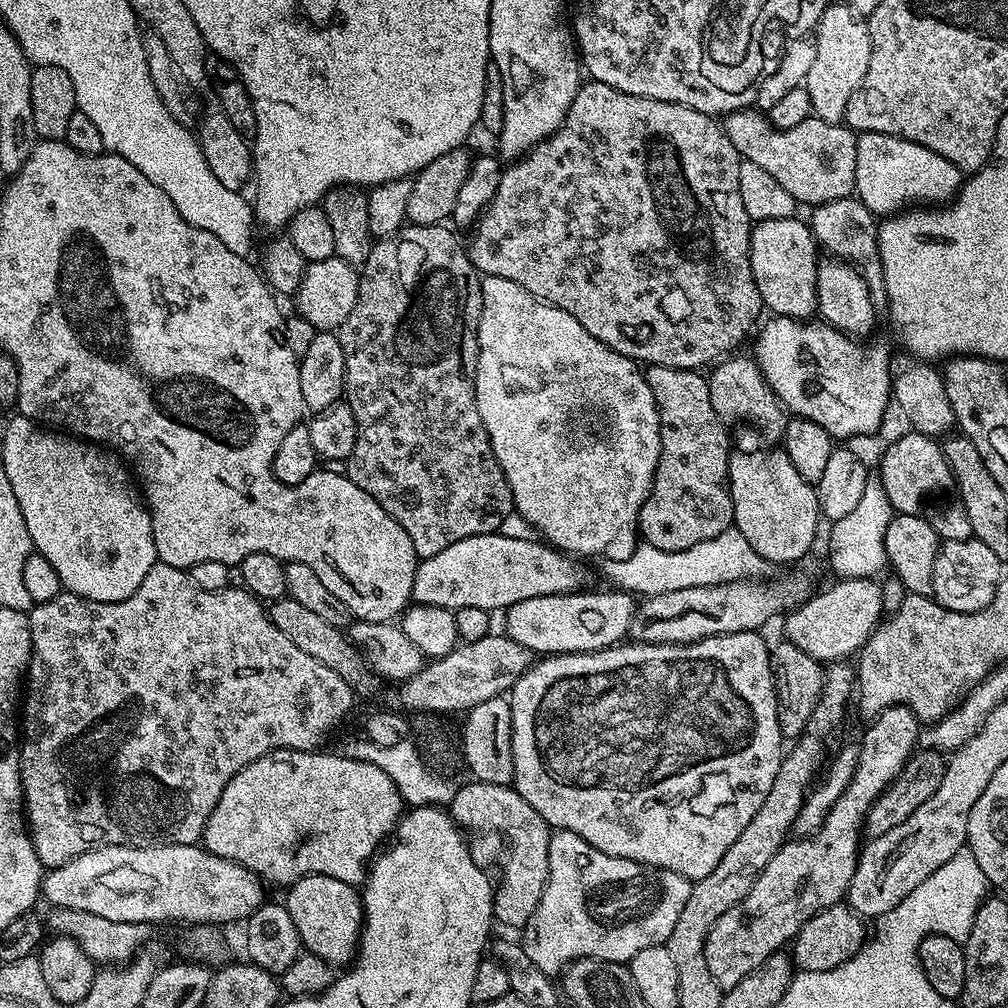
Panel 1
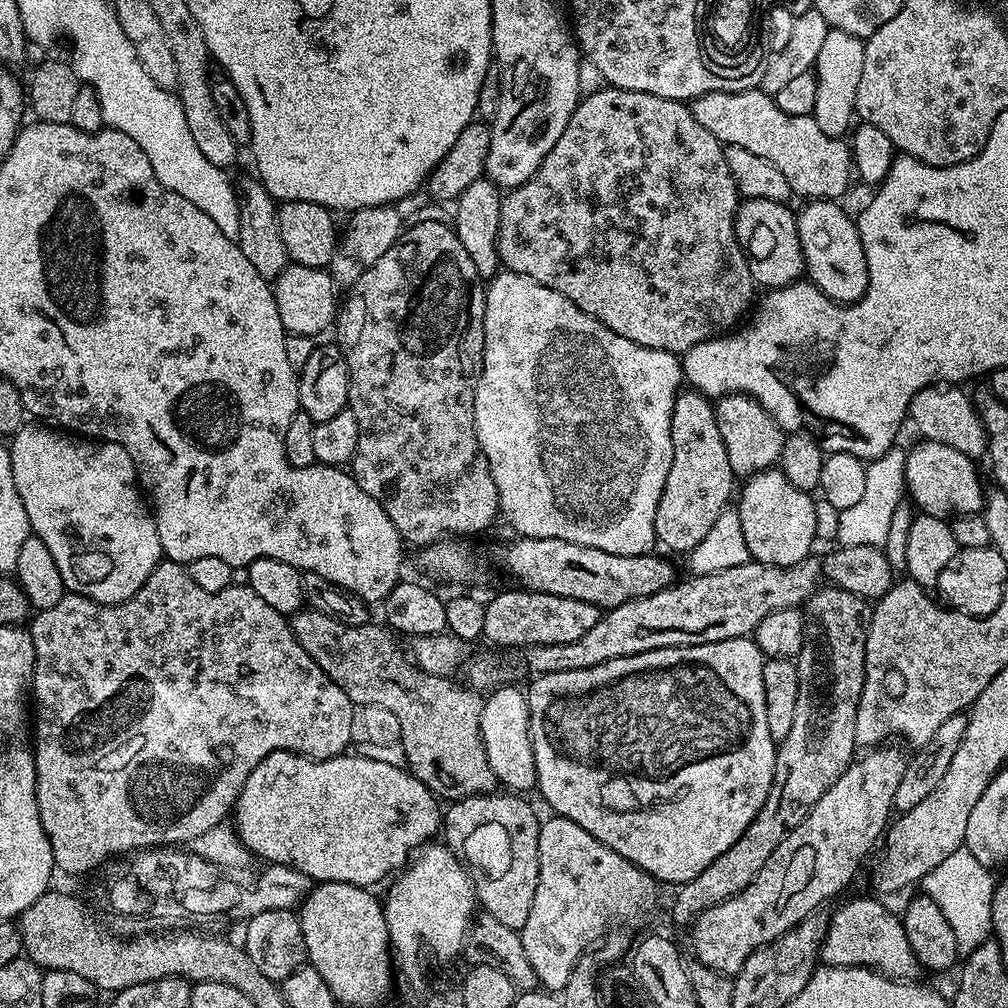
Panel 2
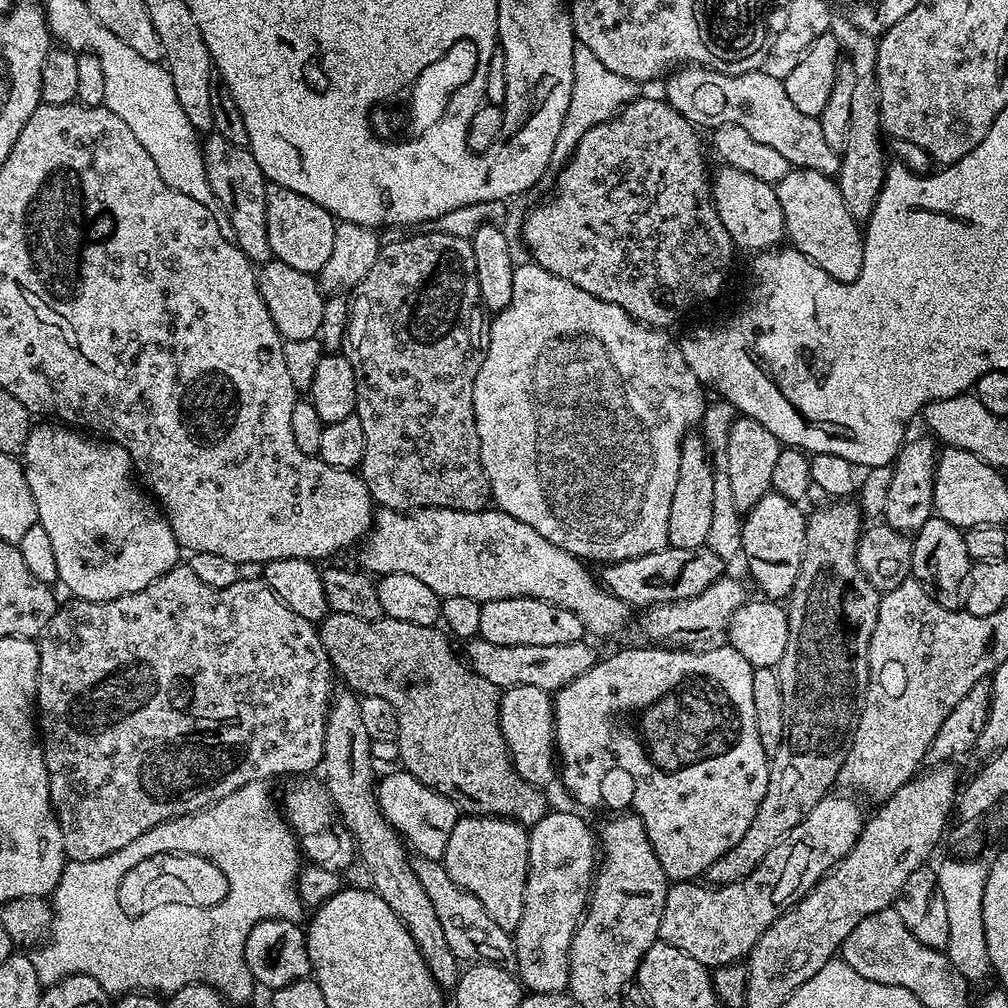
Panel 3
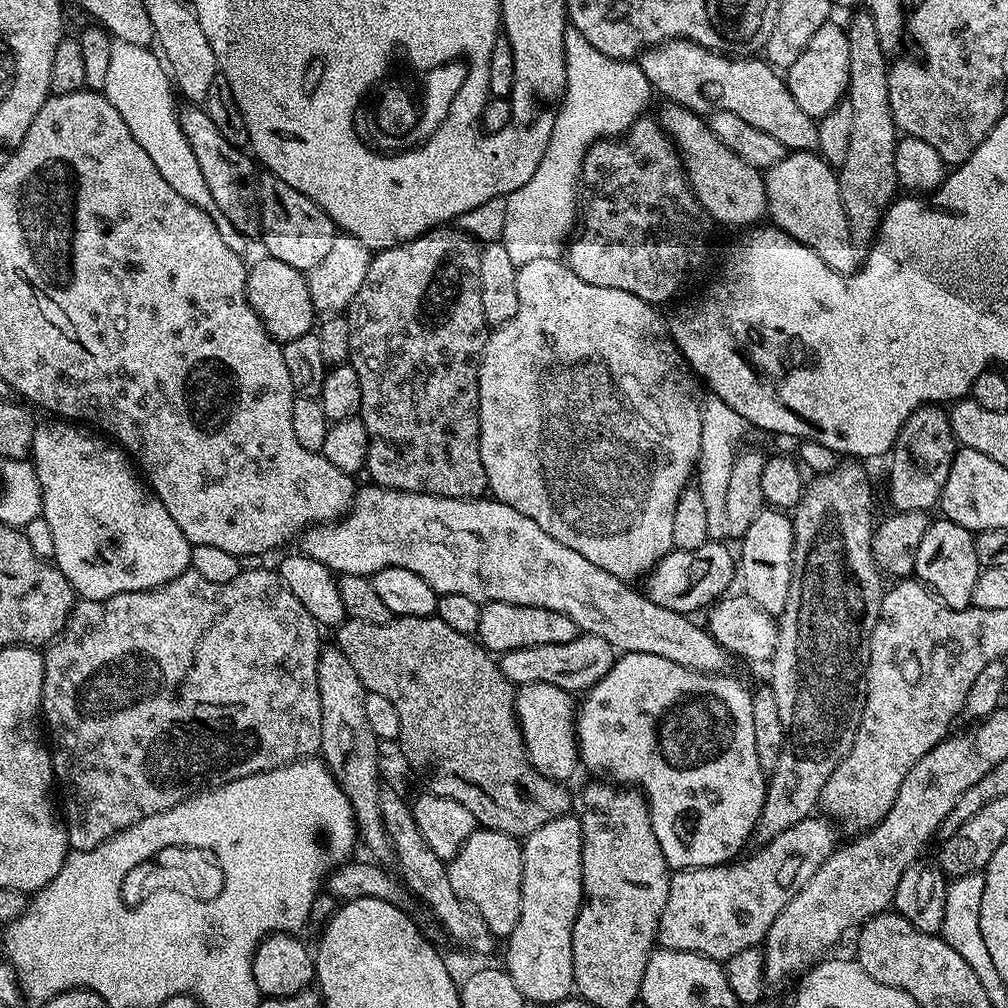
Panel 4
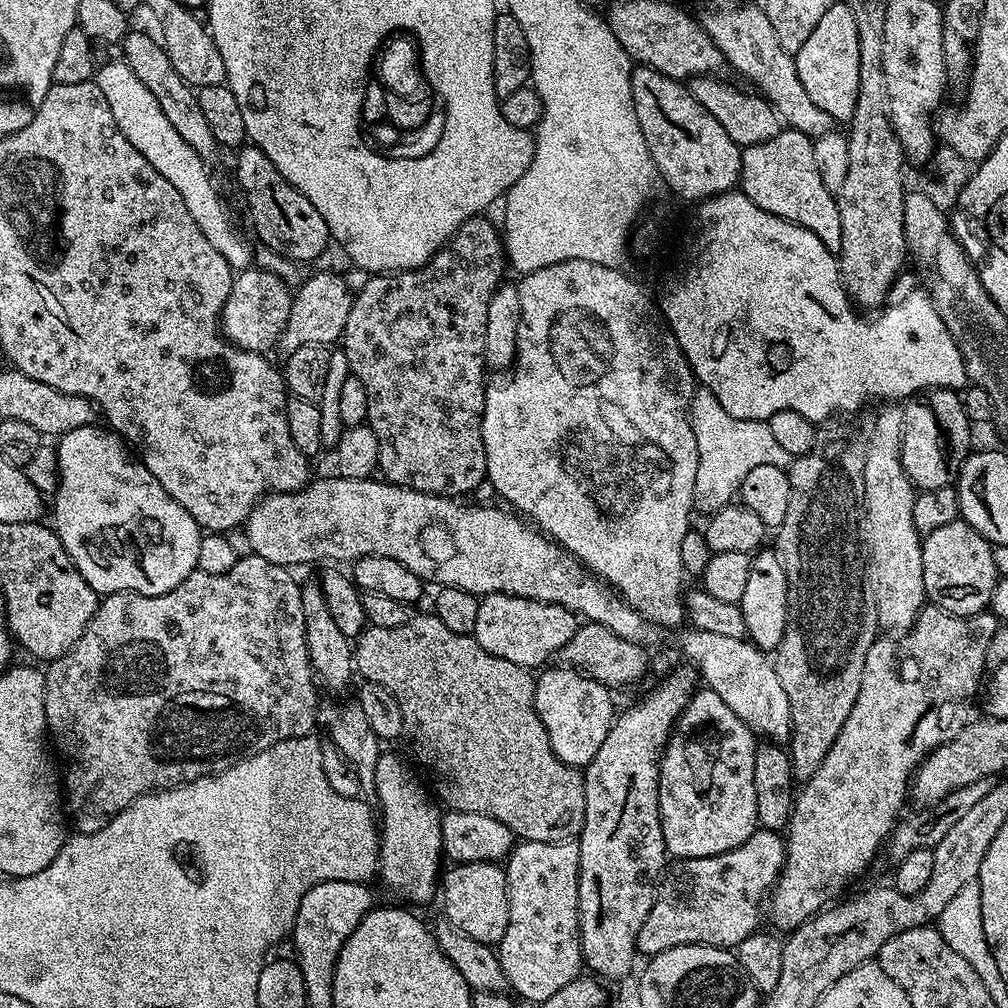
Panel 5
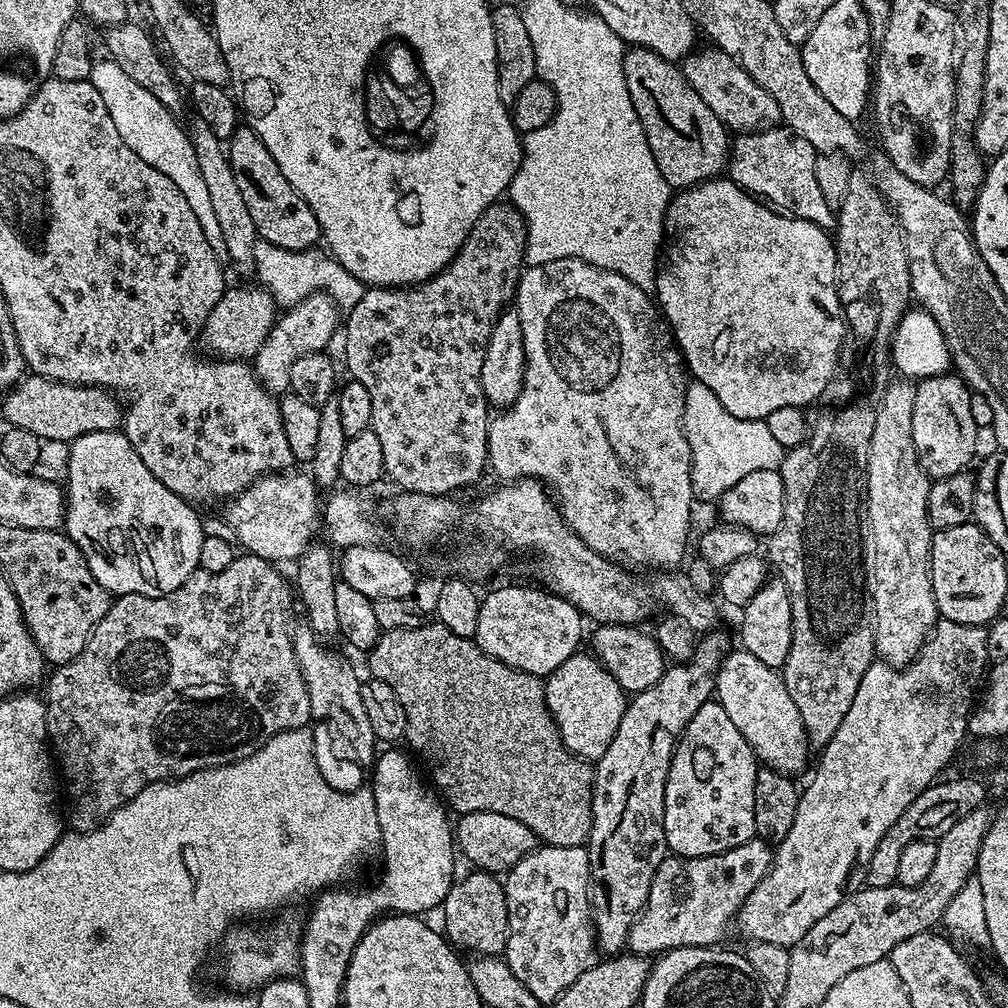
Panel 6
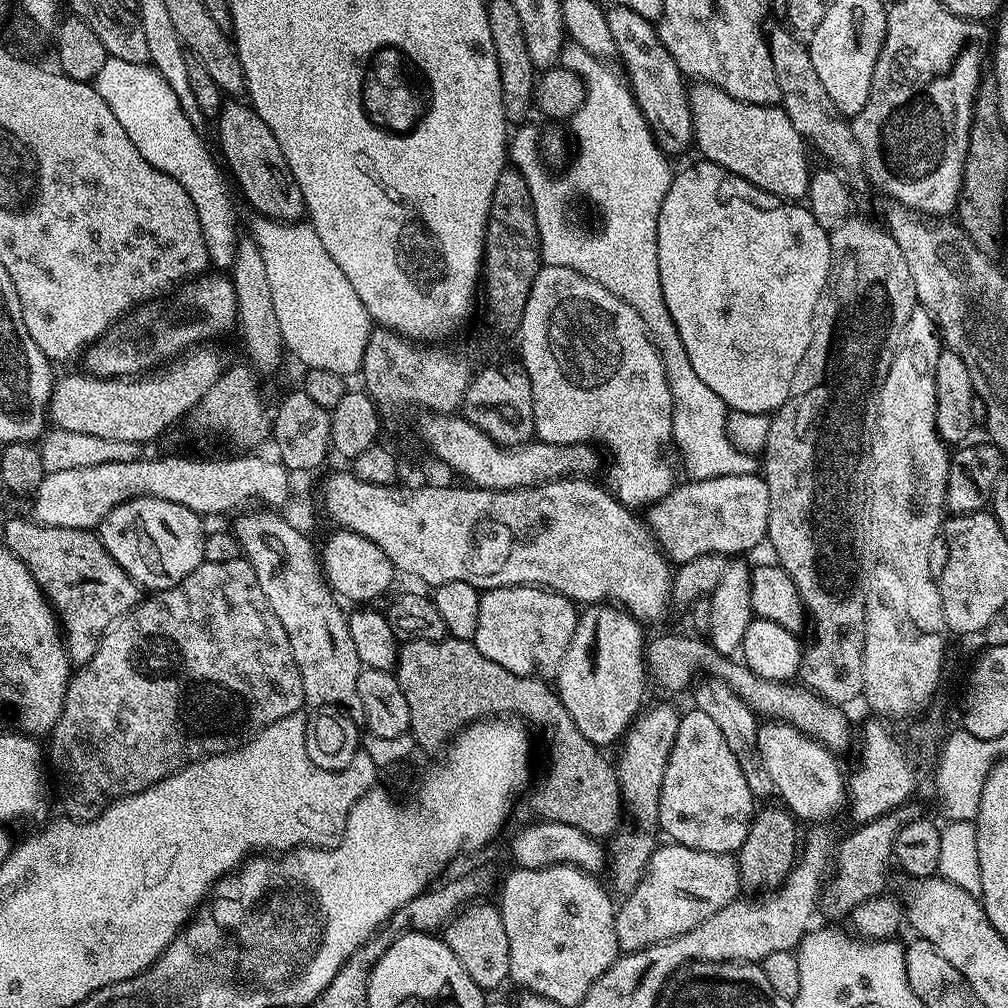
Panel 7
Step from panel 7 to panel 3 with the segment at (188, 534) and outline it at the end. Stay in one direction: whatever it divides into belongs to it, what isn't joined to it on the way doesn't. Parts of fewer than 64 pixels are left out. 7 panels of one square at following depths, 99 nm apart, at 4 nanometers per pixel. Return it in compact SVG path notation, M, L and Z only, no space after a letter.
M60 422L37 423L31 434L26 438L22 463L26 474L26 482L30 486L30 494L34 494L38 528L39 531L44 531L44 536L48 539L49 546L52 547L52 560L56 563L56 572L60 575L61 582L72 591L71 595L77 600L113 600L119 596L142 590L146 586L150 586L150 582L162 578L162 574L166 574L171 568L181 563L182 549L179 542L174 538L174 530L168 525L168 517L149 499L145 489L138 483L137 477L134 475L132 459L125 448L120 444L112 443L107 438L87 440L84 436L87 435L81 434Z

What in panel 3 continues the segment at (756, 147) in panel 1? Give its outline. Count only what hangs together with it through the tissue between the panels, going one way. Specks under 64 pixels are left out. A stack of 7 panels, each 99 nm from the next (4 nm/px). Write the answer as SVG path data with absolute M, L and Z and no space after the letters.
M699 66L685 67L675 76L676 84L669 86L666 99L692 124L704 130L711 130L720 124L737 124L753 136L754 142L762 142L762 146L778 150L792 168L818 170L830 177L839 173L841 153L830 150L822 135L819 119L802 114L802 110L790 102L783 80L770 78L763 70L744 72L729 79L723 72Z

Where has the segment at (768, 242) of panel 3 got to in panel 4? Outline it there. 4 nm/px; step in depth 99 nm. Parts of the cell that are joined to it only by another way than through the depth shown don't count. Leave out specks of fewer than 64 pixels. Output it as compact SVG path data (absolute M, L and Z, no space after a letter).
M664 100L654 115L655 123L678 153L683 175L688 187L696 196L701 209L724 224L752 224L766 212L767 200L764 194L764 177L757 169L750 167L730 146L726 146L710 130L707 119L699 111Z

